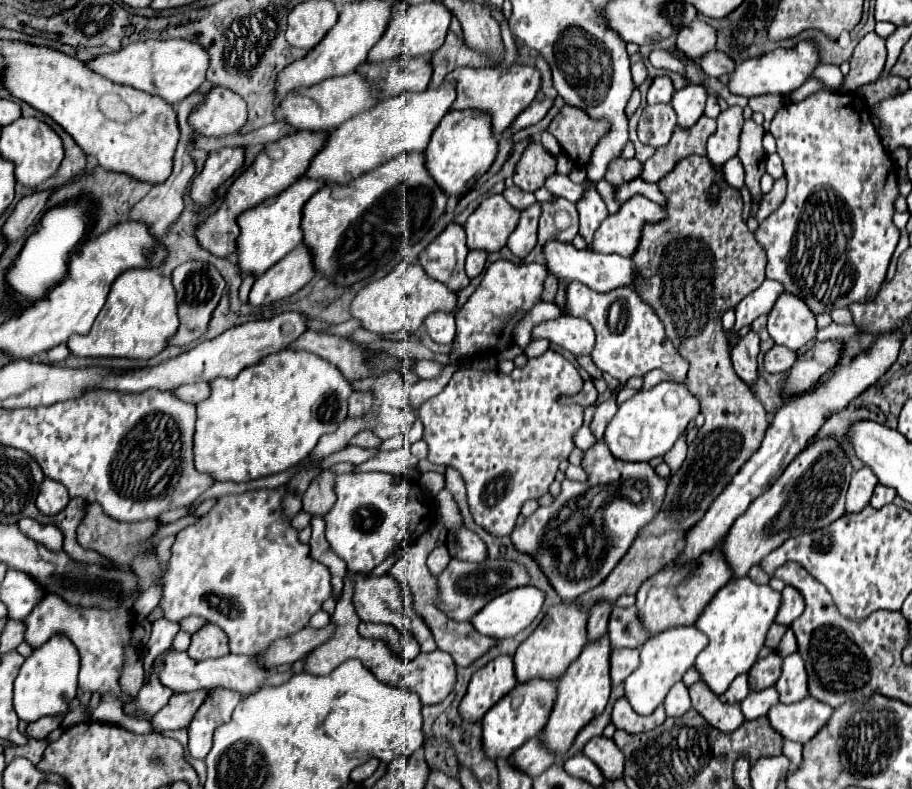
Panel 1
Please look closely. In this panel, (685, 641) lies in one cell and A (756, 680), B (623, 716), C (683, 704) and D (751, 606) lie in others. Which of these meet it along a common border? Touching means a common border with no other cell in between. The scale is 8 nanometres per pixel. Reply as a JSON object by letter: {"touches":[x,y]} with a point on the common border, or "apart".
{"A":"apart","B":{"touches":[638,713]},"C":{"touches":[668,691]},"D":{"touches":[707,642]}}

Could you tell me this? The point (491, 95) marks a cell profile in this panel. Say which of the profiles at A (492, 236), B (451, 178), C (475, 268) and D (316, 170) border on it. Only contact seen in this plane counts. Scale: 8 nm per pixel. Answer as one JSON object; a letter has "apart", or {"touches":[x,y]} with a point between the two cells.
{"A":"apart","B":{"touches":[483,112]},"C":"apart","D":{"touches":[455,91]}}

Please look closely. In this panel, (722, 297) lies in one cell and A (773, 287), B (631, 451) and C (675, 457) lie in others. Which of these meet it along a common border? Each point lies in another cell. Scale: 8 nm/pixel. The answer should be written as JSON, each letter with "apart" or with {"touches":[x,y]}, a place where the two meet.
{"A":{"touches":[748,294]},"B":{"touches":[693,395]},"C":{"touches":[682,462]}}

